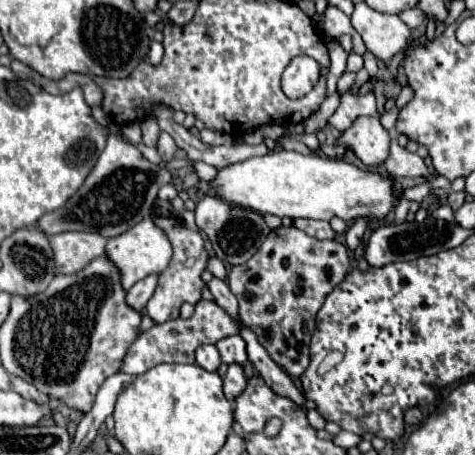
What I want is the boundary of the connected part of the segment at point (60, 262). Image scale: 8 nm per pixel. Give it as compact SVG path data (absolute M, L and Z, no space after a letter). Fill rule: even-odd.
M66 231L50 237L52 249L56 253L58 273L78 273L92 259L100 257L106 247L106 239L98 233Z

